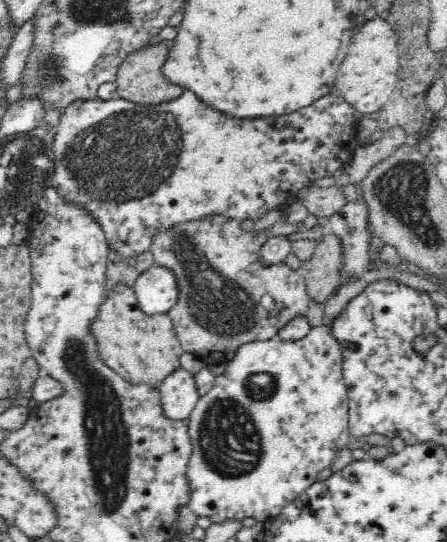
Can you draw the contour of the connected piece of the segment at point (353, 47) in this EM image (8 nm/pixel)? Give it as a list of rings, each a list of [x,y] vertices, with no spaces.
[[[379,16],[367,20],[352,37],[348,53],[339,65],[334,85],[341,97],[362,114],[379,111],[396,88],[400,68],[397,33],[393,23]]]

